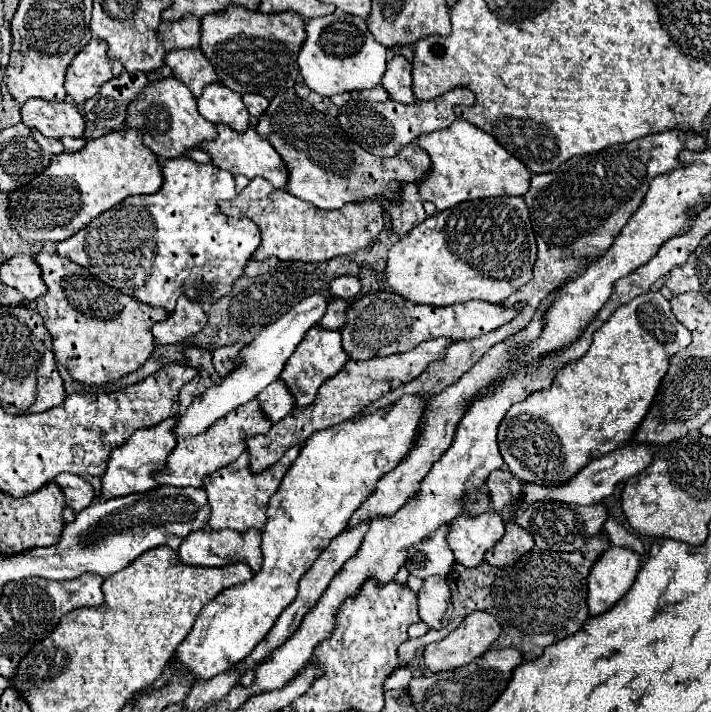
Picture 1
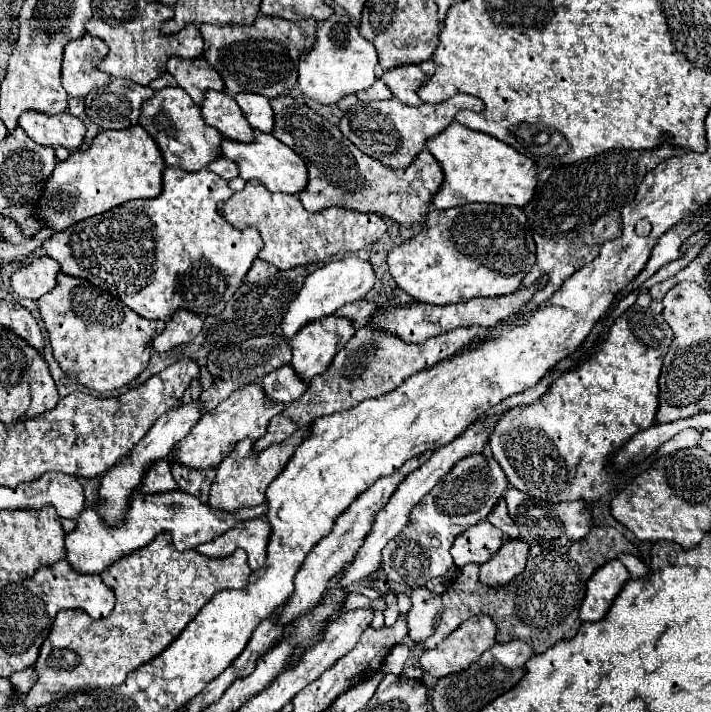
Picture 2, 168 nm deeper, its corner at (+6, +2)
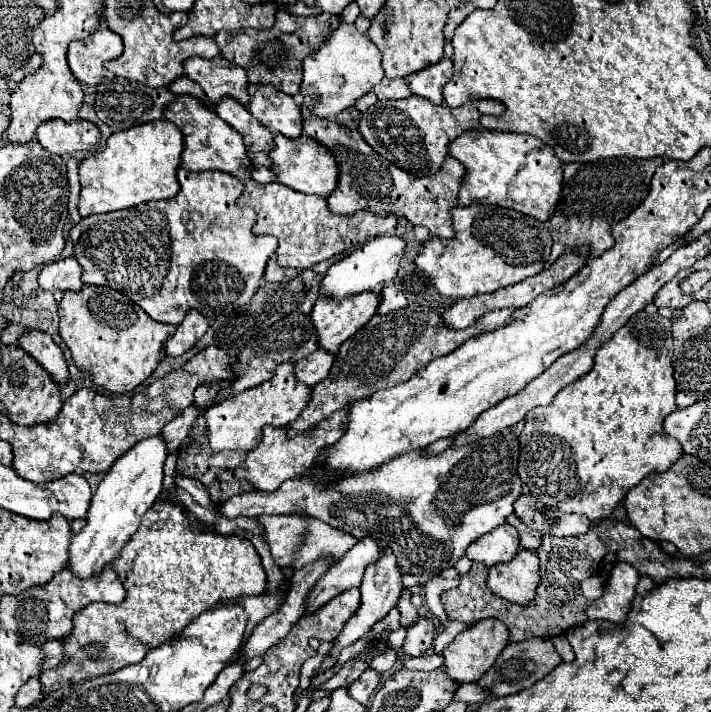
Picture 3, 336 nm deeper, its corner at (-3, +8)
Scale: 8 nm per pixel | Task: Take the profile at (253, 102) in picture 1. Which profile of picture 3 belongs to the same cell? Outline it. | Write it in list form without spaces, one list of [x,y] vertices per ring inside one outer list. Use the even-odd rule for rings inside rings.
[[[249,85],[249,111],[271,133],[297,139],[303,135],[301,107],[295,99],[271,85]]]

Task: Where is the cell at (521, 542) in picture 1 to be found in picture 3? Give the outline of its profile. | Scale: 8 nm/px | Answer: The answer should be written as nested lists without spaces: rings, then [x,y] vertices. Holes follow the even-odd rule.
[[[519,549],[519,555],[511,561],[511,563],[499,563],[495,567],[489,569],[489,579],[487,579],[487,587],[499,595],[501,599],[507,599],[511,603],[517,605],[531,605],[535,599],[535,589],[539,585],[539,559],[535,555],[535,551],[527,551],[527,549]]]

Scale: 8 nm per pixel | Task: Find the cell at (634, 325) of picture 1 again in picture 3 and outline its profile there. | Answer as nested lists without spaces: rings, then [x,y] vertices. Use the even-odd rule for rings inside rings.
[[[639,311],[637,315],[633,315],[629,319],[629,323],[619,329],[609,341],[605,341],[597,355],[595,355],[595,363],[593,369],[589,373],[585,373],[583,377],[579,377],[577,381],[573,381],[571,385],[567,385],[563,391],[559,391],[553,401],[545,407],[535,407],[529,411],[529,415],[525,417],[527,425],[521,433],[521,455],[519,455],[519,477],[521,481],[529,487],[529,493],[539,499],[543,505],[551,507],[551,509],[559,509],[563,513],[581,513],[585,517],[589,517],[589,521],[597,521],[597,519],[605,519],[613,513],[613,509],[617,507],[619,501],[625,499],[627,491],[631,487],[635,487],[639,481],[643,481],[647,475],[651,473],[663,473],[667,471],[675,459],[679,459],[683,453],[682,446],[677,443],[677,439],[669,437],[663,429],[663,421],[667,415],[671,415],[677,405],[675,405],[675,379],[673,379],[673,365],[671,365],[671,357],[673,357],[673,337],[671,337],[671,321],[663,319],[661,315],[649,315],[645,311]]]

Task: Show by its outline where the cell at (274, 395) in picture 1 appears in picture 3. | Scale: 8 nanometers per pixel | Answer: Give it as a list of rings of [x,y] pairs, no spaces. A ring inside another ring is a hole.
[[[317,349],[315,353],[297,361],[295,375],[301,383],[307,383],[309,387],[315,387],[319,381],[323,381],[329,375],[329,369],[331,369],[333,361],[335,361],[333,353],[329,353],[325,349]]]

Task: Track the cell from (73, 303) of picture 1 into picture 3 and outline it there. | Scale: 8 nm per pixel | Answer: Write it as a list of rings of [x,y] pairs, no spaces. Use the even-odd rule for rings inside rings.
[[[83,287],[83,291],[67,291],[59,303],[59,331],[61,339],[71,351],[71,357],[75,365],[85,371],[99,387],[107,389],[109,393],[131,393],[135,387],[139,387],[161,363],[165,357],[165,343],[175,333],[175,327],[155,323],[153,319],[147,319],[143,315],[141,307],[135,307],[129,299],[125,299],[123,293],[113,291],[109,287]]]

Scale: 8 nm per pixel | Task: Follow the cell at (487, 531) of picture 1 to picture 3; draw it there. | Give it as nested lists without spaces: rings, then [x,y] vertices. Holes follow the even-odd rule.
[[[505,523],[497,527],[495,531],[489,531],[487,535],[481,535],[471,547],[467,549],[467,557],[471,561],[485,563],[487,567],[493,567],[497,563],[511,561],[519,551],[519,533],[513,525]]]

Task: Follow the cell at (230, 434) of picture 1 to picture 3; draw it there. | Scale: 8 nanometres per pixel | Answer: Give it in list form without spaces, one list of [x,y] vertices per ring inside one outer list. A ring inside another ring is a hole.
[[[283,363],[277,367],[275,379],[261,383],[259,387],[251,387],[247,391],[229,395],[221,403],[215,403],[207,413],[207,429],[209,429],[209,443],[213,451],[223,449],[245,449],[251,451],[259,445],[261,433],[265,425],[289,425],[299,417],[299,413],[311,401],[311,387],[297,381],[295,377],[295,363]]]

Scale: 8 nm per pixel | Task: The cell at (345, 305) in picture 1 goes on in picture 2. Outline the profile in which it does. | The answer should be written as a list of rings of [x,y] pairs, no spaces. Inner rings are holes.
[[[360,299],[360,301],[346,303],[346,305],[340,307],[334,315],[336,315],[336,317],[346,317],[346,319],[350,319],[352,325],[354,325],[354,329],[362,329],[362,327],[370,321],[370,317],[372,317],[374,311],[376,311],[376,305],[374,305],[374,303]]]

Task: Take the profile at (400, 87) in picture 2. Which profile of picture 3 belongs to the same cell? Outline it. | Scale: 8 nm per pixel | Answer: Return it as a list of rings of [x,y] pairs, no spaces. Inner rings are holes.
[[[443,58],[439,63],[415,73],[415,75],[409,75],[405,79],[405,83],[409,85],[409,89],[419,95],[419,97],[425,97],[429,99],[431,103],[435,105],[441,105],[443,103],[443,93],[441,89],[445,87],[445,83],[451,81],[455,69],[453,69],[453,59]]]

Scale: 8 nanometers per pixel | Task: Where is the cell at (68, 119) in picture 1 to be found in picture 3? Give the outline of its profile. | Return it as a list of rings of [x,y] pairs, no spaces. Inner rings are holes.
[[[51,119],[37,131],[39,145],[59,157],[71,157],[75,151],[95,151],[99,147],[99,139],[101,133],[97,125],[83,119],[71,123]]]

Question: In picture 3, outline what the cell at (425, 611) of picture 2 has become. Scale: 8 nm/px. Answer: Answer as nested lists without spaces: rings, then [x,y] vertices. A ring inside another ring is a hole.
[[[421,617],[413,627],[407,629],[403,651],[409,657],[421,657],[433,645],[433,637],[435,637],[435,623],[427,617]]]

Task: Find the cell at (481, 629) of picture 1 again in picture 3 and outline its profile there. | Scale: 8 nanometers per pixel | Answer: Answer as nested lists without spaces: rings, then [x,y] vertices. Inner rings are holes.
[[[483,619],[483,623],[475,623],[467,631],[459,633],[443,651],[445,657],[445,669],[447,673],[459,681],[459,683],[473,683],[479,681],[487,669],[495,663],[495,659],[501,655],[505,645],[509,643],[509,631],[499,623],[497,619]]]

